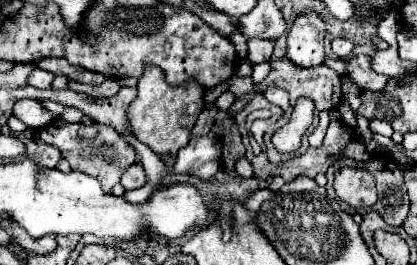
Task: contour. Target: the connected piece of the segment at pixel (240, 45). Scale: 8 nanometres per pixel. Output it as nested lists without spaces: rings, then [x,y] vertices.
[[[233,31],[229,35],[229,41],[235,45],[235,51],[237,51],[239,59],[245,59],[247,57],[247,39],[241,35],[241,31]]]

